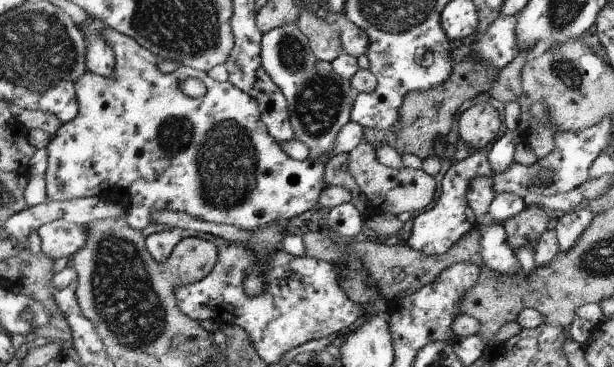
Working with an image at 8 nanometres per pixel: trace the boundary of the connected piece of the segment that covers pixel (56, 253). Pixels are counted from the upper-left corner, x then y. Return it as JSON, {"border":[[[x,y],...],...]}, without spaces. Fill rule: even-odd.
{"border":[[[56,220],[42,226],[39,236],[43,240],[43,252],[50,258],[73,258],[88,240],[86,222],[77,224],[68,220]]]}

